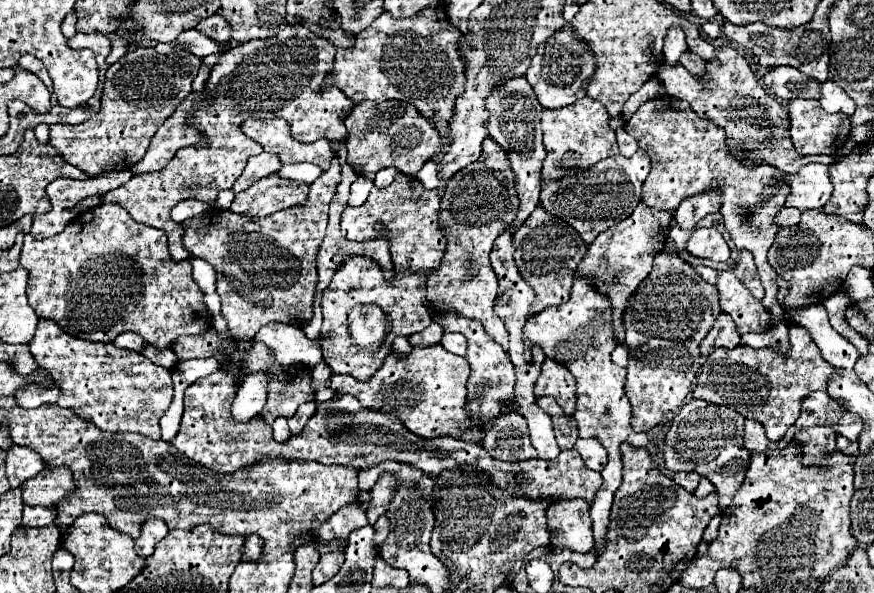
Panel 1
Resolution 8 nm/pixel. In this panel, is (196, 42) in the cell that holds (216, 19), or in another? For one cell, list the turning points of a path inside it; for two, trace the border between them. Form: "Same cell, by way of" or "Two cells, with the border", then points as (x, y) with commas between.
Two cells, with the border (196, 28), (197, 30), (203, 32), (203, 34), (206, 34), (206, 37), (212, 38), (213, 40), (220, 42), (222, 45)

